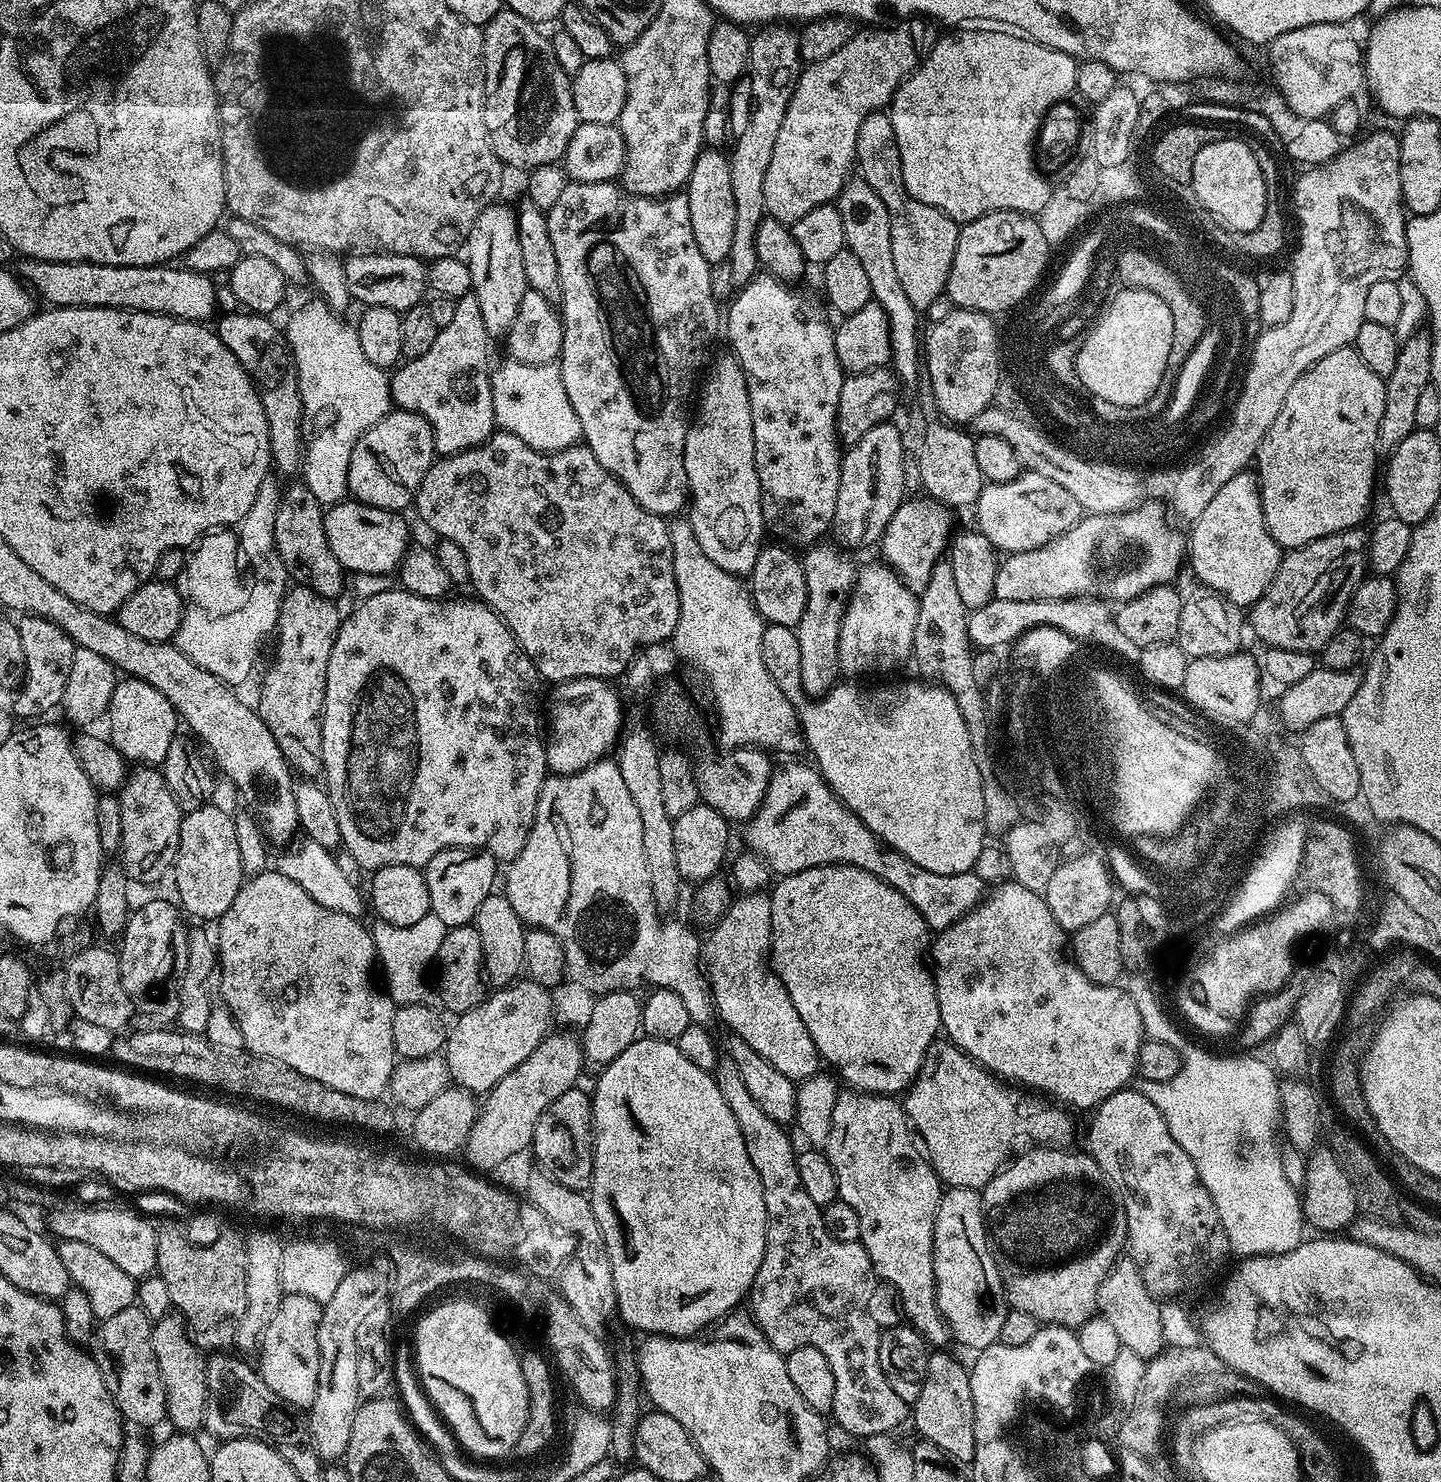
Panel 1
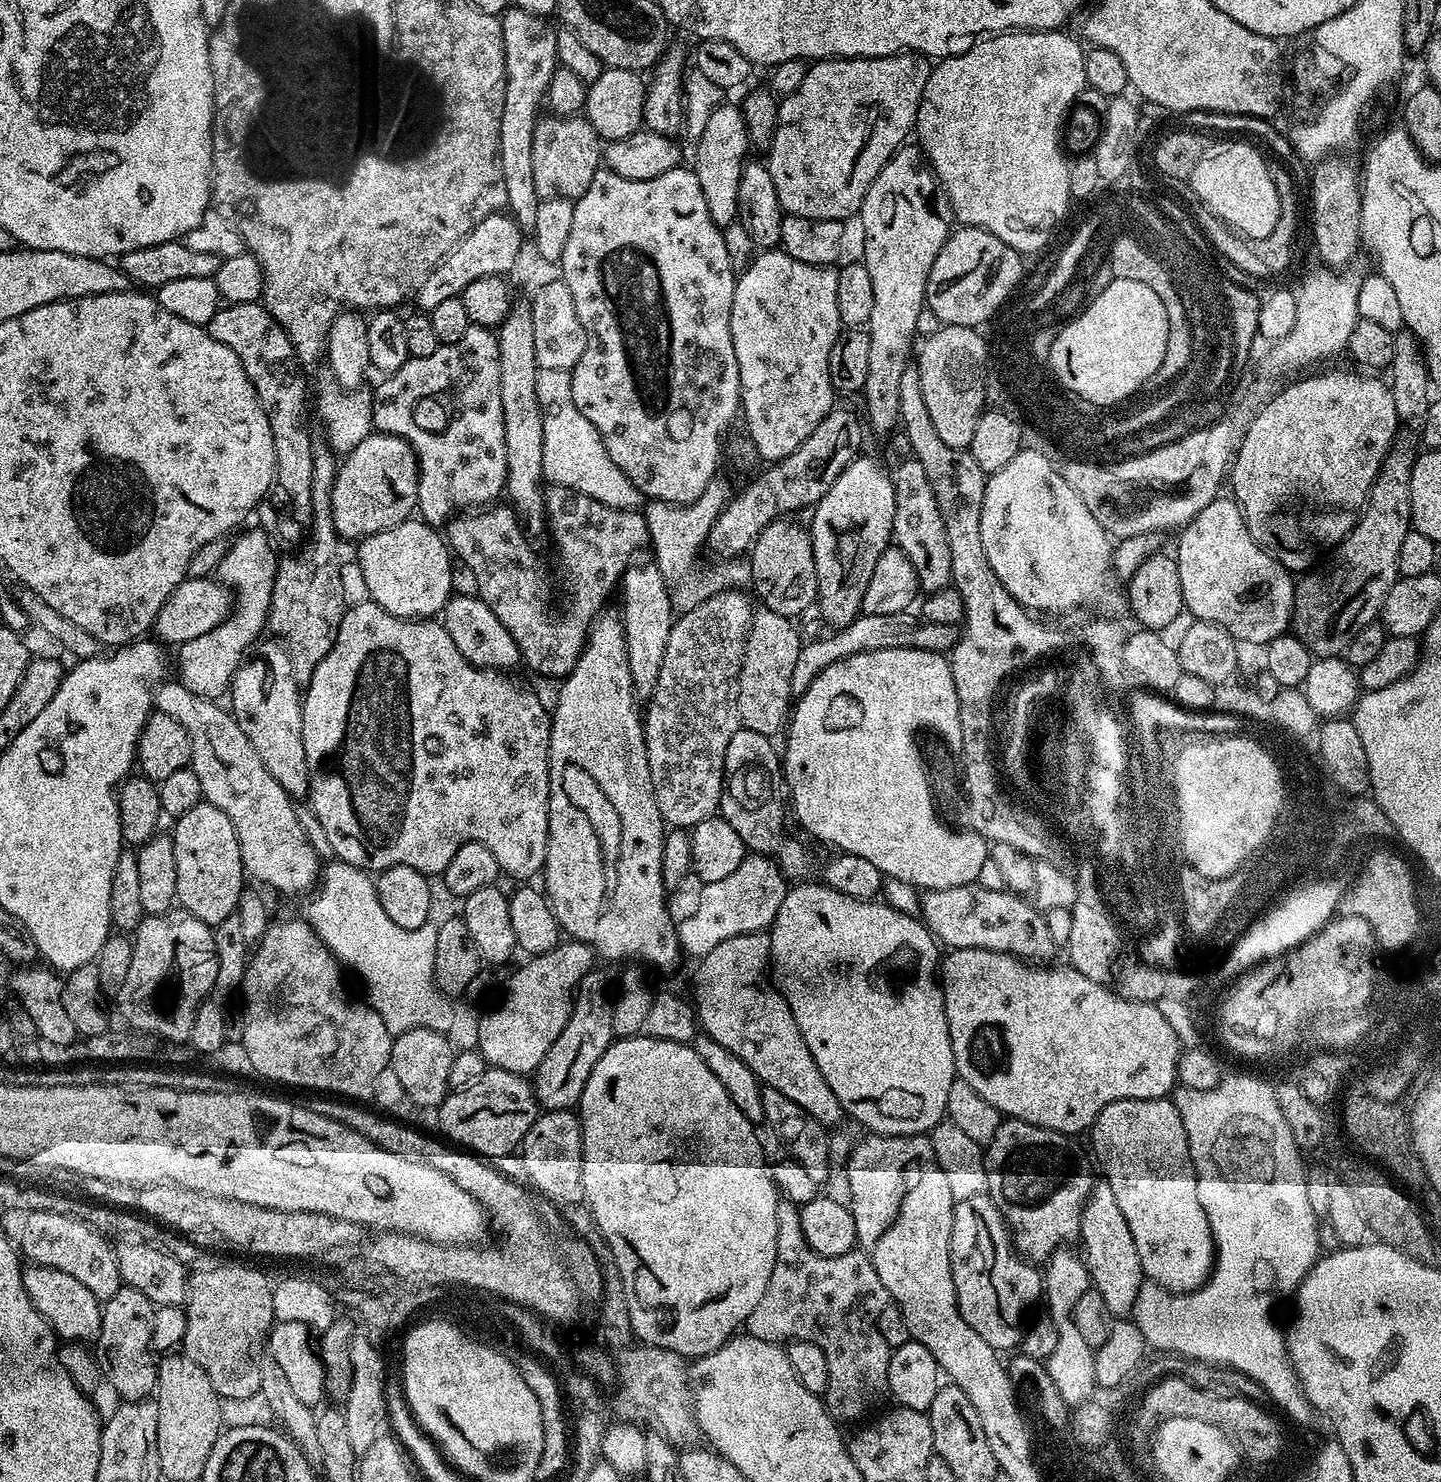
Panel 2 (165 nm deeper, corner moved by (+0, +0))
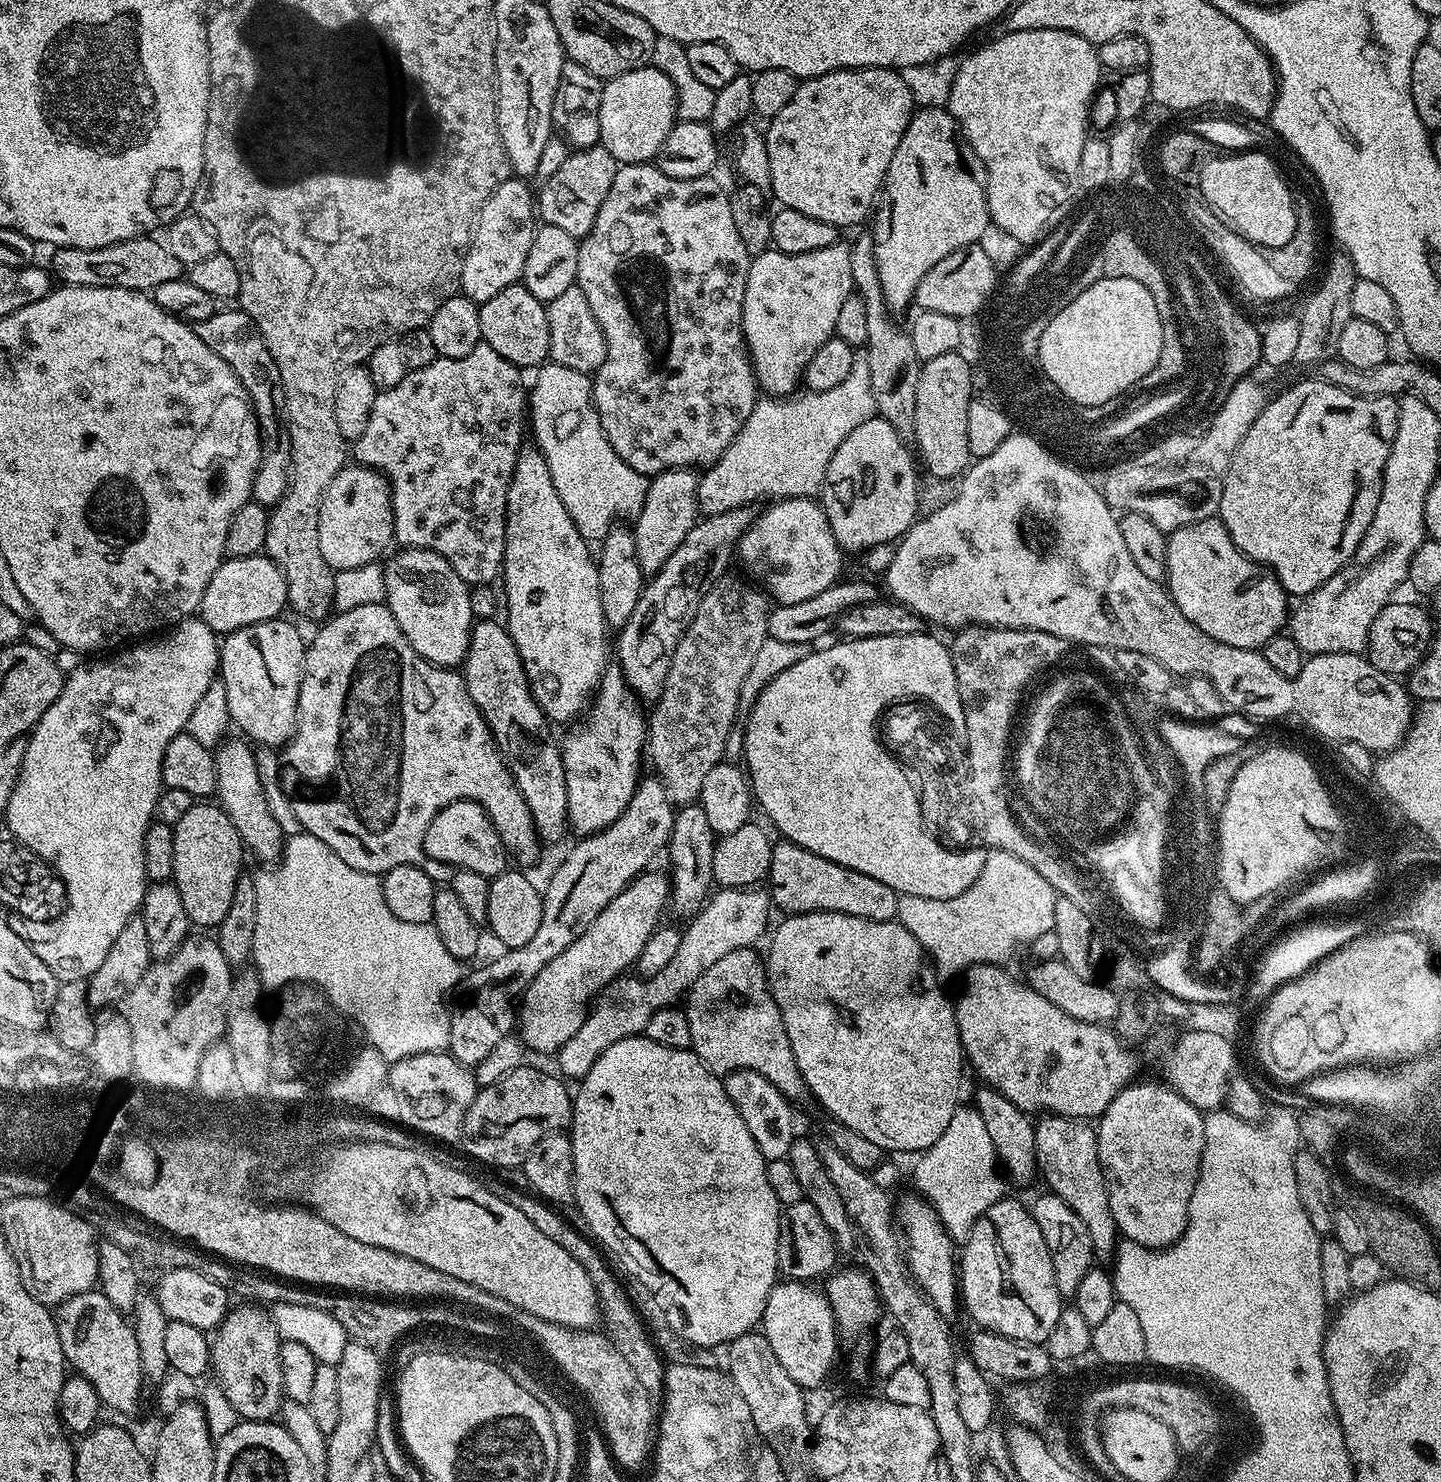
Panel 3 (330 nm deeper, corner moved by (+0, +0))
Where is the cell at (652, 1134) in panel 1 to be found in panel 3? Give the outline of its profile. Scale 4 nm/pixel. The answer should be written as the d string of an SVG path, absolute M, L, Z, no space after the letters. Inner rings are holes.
M641 1034L614 1042L614 1046L603 1052L594 1066L590 1066L579 1084L580 1089L574 1092L570 1125L574 1150L572 1181L574 1204L580 1207L580 1216L588 1223L587 1231L605 1249L608 1247L620 1259L621 1266L656 1299L664 1321L679 1338L694 1346L716 1350L719 1344L727 1346L734 1338L753 1331L763 1321L766 1302L772 1287L778 1282L778 1230L782 1205L774 1190L770 1190L770 1182L766 1182L766 1161L758 1150L758 1142L754 1142L746 1122L742 1122L742 1114L738 1114L734 1102L730 1102L723 1079L706 1067L695 1052L687 1048L658 1046L658 1042Z

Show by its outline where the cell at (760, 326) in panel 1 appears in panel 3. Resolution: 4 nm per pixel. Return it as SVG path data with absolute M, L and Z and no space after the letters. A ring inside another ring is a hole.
M837 242L826 250L814 250L810 254L767 250L751 257L746 294L742 298L742 330L761 393L772 398L787 398L797 391L796 387L801 387L804 367L827 340L835 337L842 302L846 302L846 298L853 292L850 248L847 243Z

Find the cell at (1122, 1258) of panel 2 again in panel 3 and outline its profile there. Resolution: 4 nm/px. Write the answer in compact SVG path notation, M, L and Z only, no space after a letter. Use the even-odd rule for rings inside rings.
M1044 1114L1035 1121L1036 1166L1039 1175L1044 1176L1047 1191L1055 1192L1066 1206L1086 1222L1092 1250L1097 1261L1113 1255L1118 1243L1114 1214L1110 1210L1110 1198L1104 1171L1098 1158L1096 1130L1089 1121L1075 1120L1069 1116Z

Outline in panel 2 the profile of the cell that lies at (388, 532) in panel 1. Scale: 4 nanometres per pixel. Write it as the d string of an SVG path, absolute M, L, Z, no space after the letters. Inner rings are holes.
M409 518L398 526L390 526L378 534L370 534L359 541L360 548L354 553L357 564L362 566L362 575L366 578L366 590L371 603L382 606L390 614L401 620L418 620L421 618L436 618L443 613L444 606L454 594L452 590L453 553L450 551L445 537L440 536L435 527L424 523L420 518Z

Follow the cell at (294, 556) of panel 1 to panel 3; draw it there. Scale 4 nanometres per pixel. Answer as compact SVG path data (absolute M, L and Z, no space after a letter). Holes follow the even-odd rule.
M216 310L210 318L194 324L198 338L218 354L238 374L238 382L246 390L252 400L252 408L256 412L256 421L260 424L260 465L254 478L252 500L257 504L275 506L286 494L288 481L292 479L292 447L288 437L288 422L284 406L284 387L278 374L278 366L274 366L274 358L270 358L270 350L266 350L266 342L260 337L252 319L245 312L233 310L222 312Z

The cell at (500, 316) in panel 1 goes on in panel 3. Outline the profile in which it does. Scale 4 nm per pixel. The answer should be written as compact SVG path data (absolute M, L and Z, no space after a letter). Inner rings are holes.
M535 446L521 447L520 453L516 455L514 474L510 478L510 486L506 494L506 534L504 535L504 567L502 569L504 592L502 588L502 600L506 605L506 612L508 608L506 627L518 654L522 658L522 666L526 670L528 684L532 687L532 696L538 702L540 709L544 711L544 715L556 726L564 723L567 725L569 722L575 721L589 707L596 688L600 685L602 674L610 663L610 640L608 644L610 629L602 614L602 594L598 594L597 561L594 559L594 552L588 548L591 548L589 541L584 540L582 534L578 534L578 526L574 526L570 514L566 514L566 506L562 506L562 498L558 498L558 490L554 490L554 478L550 478L550 466L546 466L546 458Z

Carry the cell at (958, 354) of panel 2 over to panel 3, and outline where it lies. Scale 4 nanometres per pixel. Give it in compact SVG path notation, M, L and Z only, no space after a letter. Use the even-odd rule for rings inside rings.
M954 351L925 360L918 374L918 402L914 406L914 448L922 461L923 471L925 468L936 480L955 481L968 471L974 460L970 454L966 431L966 416L973 395L972 366L967 355L960 355L959 351Z

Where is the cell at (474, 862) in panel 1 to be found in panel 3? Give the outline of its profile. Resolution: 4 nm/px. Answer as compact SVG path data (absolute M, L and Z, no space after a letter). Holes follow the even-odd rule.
M476 800L450 802L450 806L438 810L438 814L430 818L430 826L426 826L424 852L430 860L449 864L454 870L489 878L502 874L510 864L510 853L504 847L498 830L494 830L486 810Z

